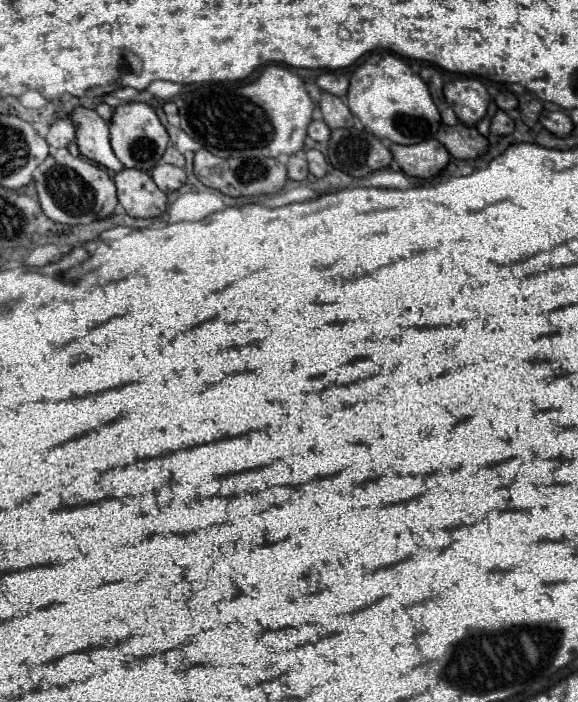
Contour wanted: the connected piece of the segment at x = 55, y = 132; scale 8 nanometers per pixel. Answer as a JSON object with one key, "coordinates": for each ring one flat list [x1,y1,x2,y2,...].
{"coordinates":[[60,118,56,120,52,126,50,126,50,132,46,136,46,142,52,146,52,148,62,148,62,146,68,146,72,140,74,140,76,132,74,132,74,124,68,120,68,118]]}

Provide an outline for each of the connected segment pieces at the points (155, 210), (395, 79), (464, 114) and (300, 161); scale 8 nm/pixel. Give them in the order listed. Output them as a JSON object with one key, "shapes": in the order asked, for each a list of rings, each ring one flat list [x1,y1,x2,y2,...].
{"shapes":[[[124,168,114,176,118,202,132,218,158,218,168,208,168,196,152,182,144,170]],[[372,52,350,78,348,106,354,116,360,118,366,130,376,138,392,140,396,144,418,144,434,138,442,120,436,104,430,98,424,80,412,72,412,68,392,52]],[[458,78,444,86,446,102,456,112,458,120,464,124,478,124,478,120,486,114,490,95,486,86,478,78]],[[292,154,288,160,288,178,290,180,306,180,308,166,304,154]]]}

